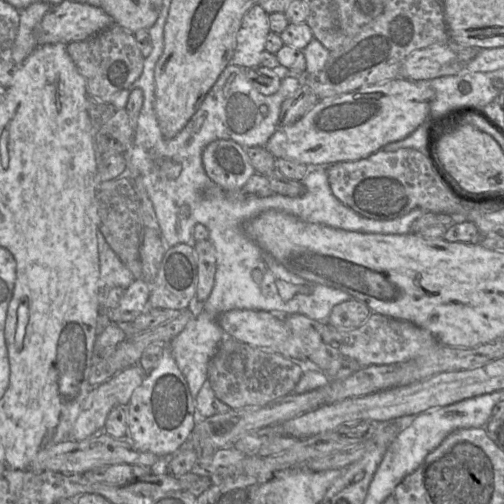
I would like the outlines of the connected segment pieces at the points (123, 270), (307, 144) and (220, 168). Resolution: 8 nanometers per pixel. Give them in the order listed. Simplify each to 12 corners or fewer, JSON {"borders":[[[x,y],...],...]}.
{"borders":[[[99,229],[99,289],[126,289],[135,280]],[[429,80],[319,100],[265,147],[310,168],[365,159],[426,119]],[[229,139],[206,145],[202,165],[225,191],[256,173],[246,148]]]}

